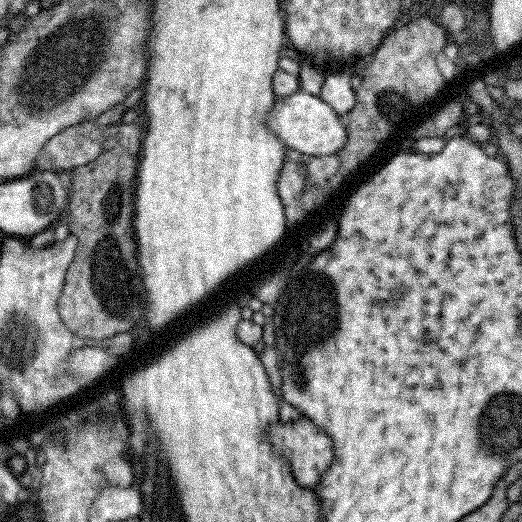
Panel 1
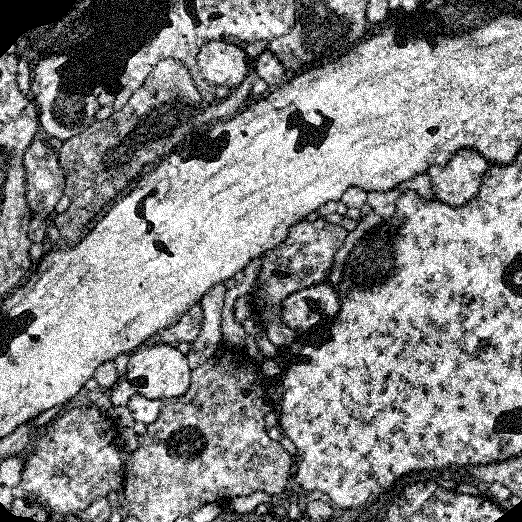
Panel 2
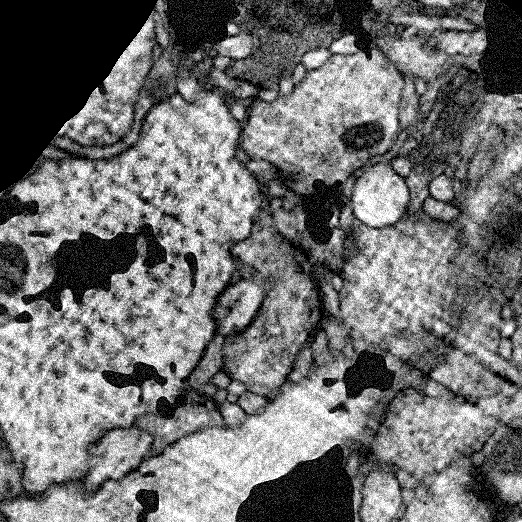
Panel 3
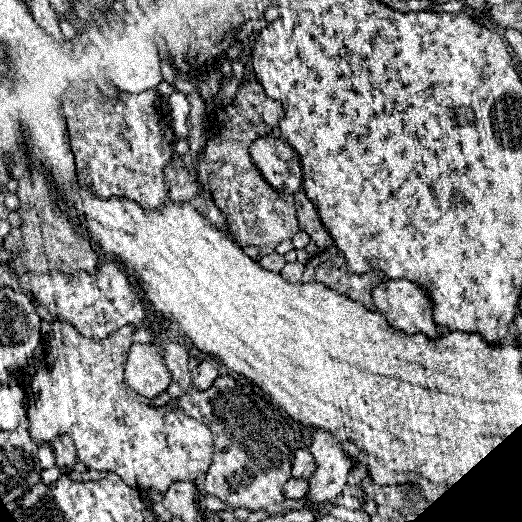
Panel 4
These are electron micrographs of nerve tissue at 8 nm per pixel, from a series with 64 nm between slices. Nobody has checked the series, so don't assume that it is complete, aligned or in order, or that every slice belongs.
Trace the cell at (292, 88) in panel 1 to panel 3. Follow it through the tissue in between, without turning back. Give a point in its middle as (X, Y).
(441, 189)

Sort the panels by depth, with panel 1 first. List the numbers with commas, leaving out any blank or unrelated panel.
1, 2, 4, 3

